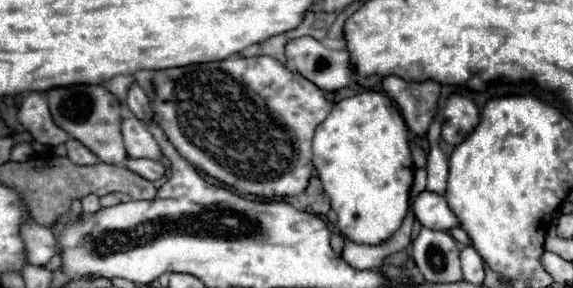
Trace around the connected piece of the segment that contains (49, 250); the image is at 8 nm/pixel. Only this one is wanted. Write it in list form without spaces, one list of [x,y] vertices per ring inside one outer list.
[[[32,219],[24,223],[22,237],[26,243],[26,253],[28,253],[28,263],[30,265],[46,265],[56,253],[58,253],[58,241],[56,235]]]

